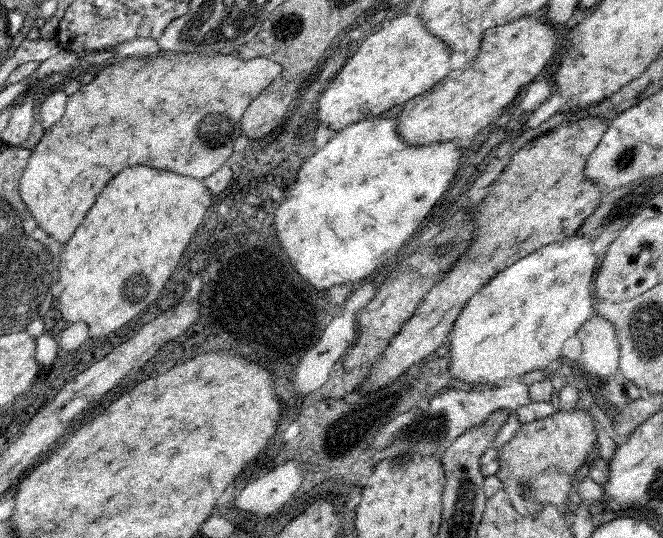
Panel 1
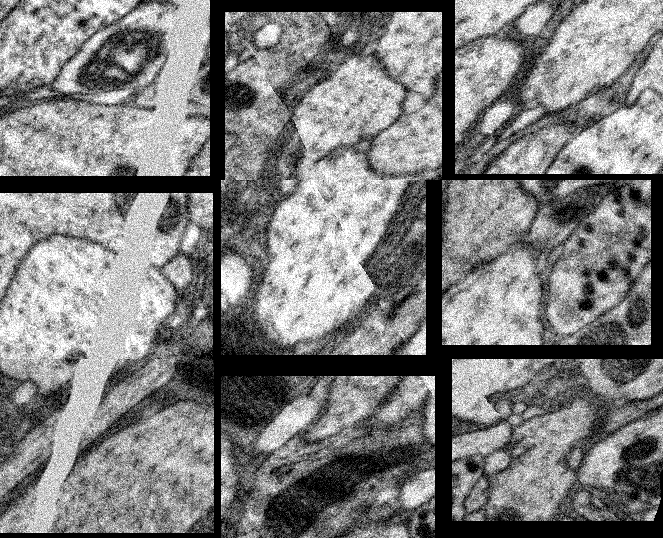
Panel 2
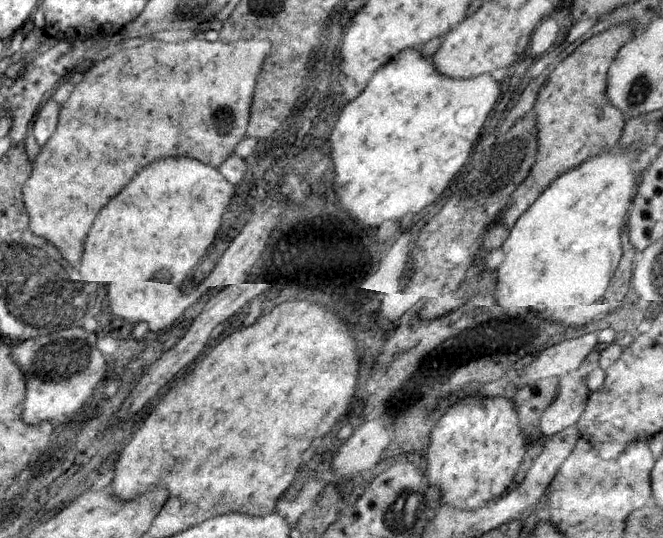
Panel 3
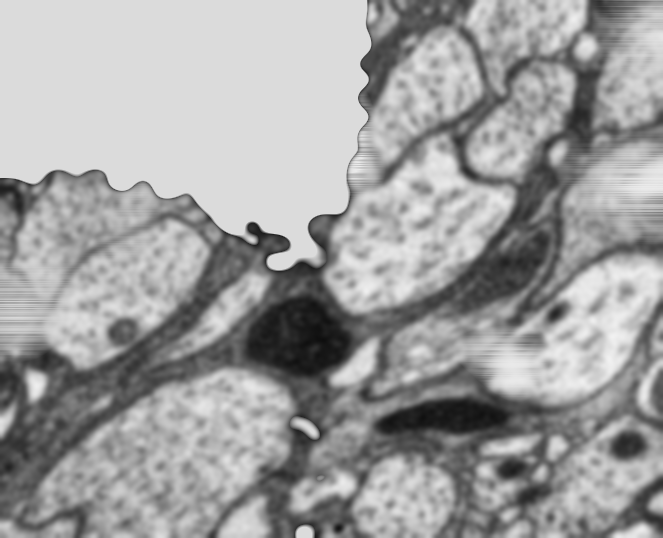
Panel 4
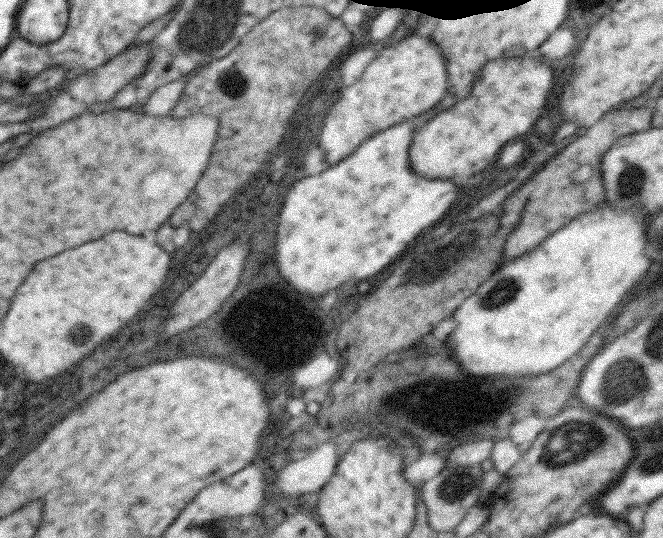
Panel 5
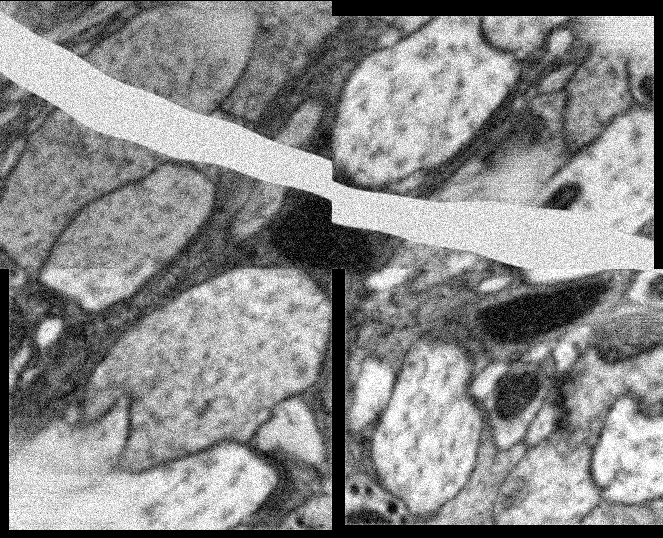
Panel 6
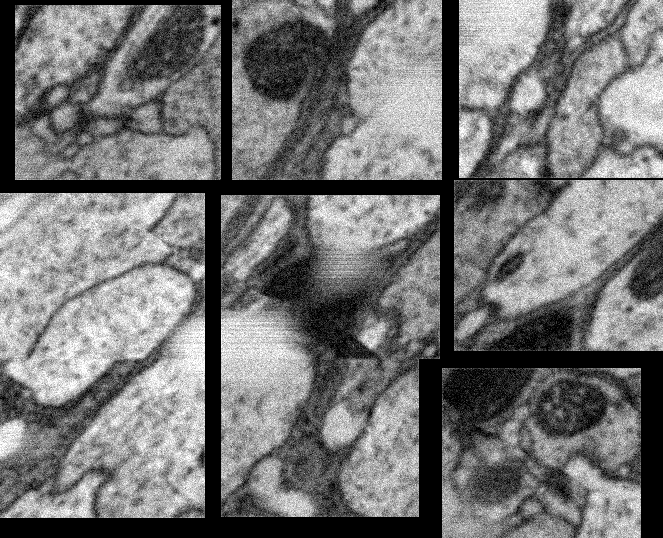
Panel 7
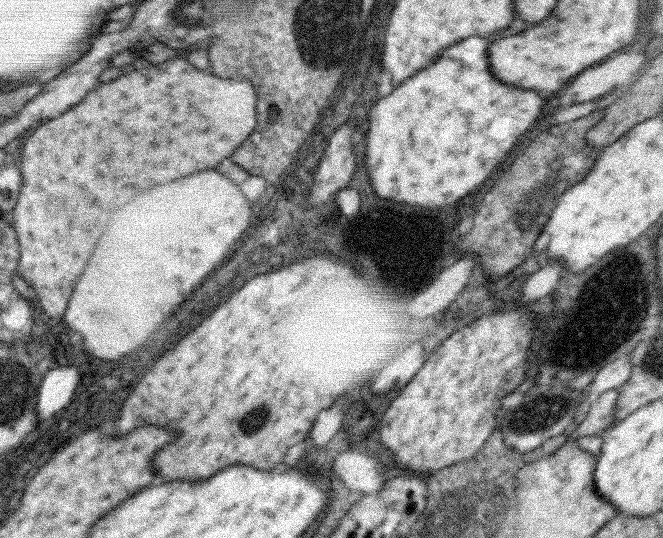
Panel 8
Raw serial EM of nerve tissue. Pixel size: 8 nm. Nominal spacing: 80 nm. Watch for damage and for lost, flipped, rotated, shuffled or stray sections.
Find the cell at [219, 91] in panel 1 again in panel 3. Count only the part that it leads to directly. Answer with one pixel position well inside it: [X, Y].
[73, 176]

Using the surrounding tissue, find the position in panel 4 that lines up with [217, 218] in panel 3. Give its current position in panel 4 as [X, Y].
[189, 282]

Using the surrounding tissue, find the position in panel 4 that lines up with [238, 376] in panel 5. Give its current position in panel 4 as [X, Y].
[282, 373]

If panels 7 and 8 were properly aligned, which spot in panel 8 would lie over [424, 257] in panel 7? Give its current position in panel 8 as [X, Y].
[480, 217]

